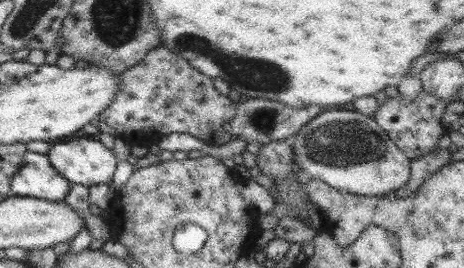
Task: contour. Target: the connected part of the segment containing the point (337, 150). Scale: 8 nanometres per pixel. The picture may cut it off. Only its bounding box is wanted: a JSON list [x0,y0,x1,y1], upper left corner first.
[291,109,411,196]

